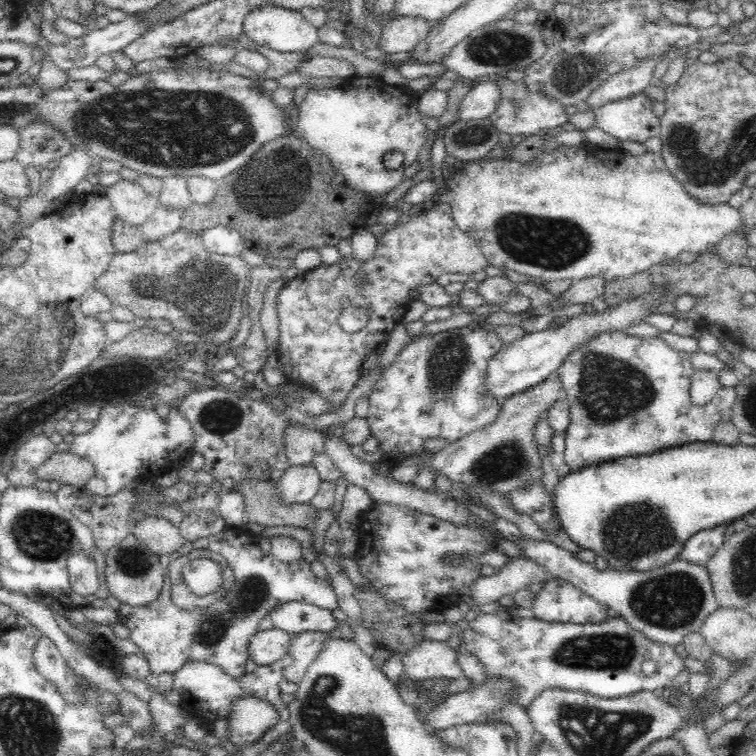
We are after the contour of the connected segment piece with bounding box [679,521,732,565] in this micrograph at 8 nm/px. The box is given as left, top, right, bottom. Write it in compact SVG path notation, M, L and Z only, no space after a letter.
M726 522L714 528L708 528L691 536L682 547L679 559L698 565L706 565L711 556L725 543L727 528L732 524Z

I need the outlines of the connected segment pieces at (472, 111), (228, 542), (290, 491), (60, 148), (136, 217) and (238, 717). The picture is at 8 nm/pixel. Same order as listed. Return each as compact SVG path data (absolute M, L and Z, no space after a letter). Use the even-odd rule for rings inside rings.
M494 79L479 80L471 84L471 89L465 95L458 111L458 120L480 120L494 114L502 92Z
M227 527L215 535L185 542L178 550L158 557L166 574L158 598L150 604L135 607L121 602L117 610L119 622L129 628L128 640L140 649L148 661L152 678L163 672L174 674L188 660L194 660L217 665L226 674L240 679L244 677L245 662L249 658L250 637L256 632L258 622L274 606L298 601L326 610L338 608L332 585L326 579L316 577L304 558L290 564L281 563L274 555L264 554L258 545L258 537L249 532L238 534ZM194 549L208 549L226 558L235 574L235 582L225 599L203 609L185 611L170 601L168 562Z
M291 465L274 485L277 496L284 504L304 504L311 502L321 482L322 479L313 465Z
M30 122L19 130L20 150L16 153L16 162L24 166L43 168L57 162L60 156L68 154L71 142L47 122Z
M124 179L106 187L105 196L119 219L139 228L146 224L159 206L157 198L149 197L137 183Z
M238 698L232 704L228 737L236 747L257 742L278 722L278 712L268 702L258 698Z

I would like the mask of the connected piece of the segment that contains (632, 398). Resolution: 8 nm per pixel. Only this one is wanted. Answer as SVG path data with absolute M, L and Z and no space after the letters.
M600 334L570 353L557 371L570 409L562 459L571 471L606 460L711 441L719 422L731 422L737 397L734 387L723 386L710 402L696 406L689 393L696 372L689 354L675 351L660 337Z

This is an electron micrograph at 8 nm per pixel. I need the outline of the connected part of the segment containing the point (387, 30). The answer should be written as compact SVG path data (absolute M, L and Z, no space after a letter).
M389 17L382 27L379 48L388 54L414 50L431 27L432 23L420 17Z

